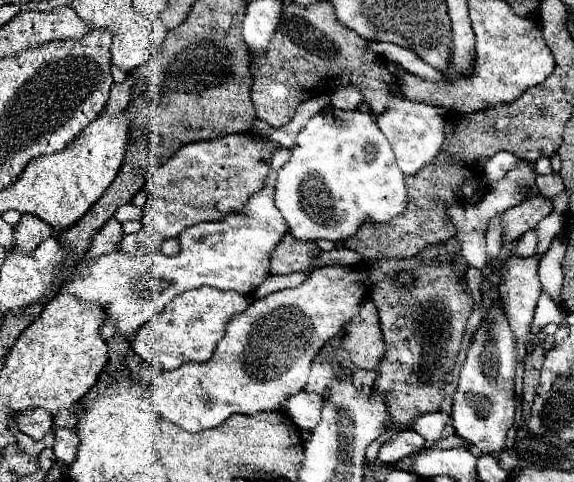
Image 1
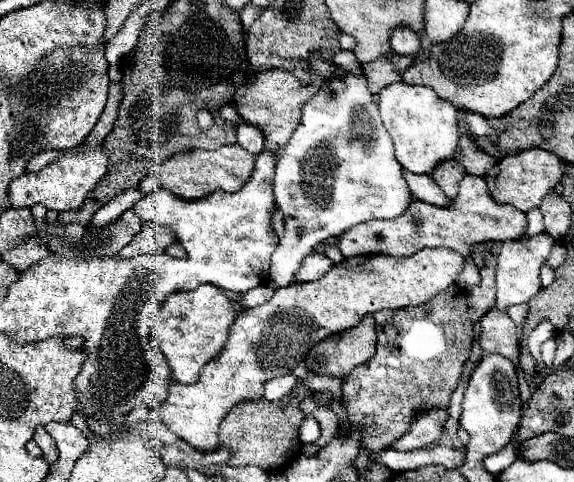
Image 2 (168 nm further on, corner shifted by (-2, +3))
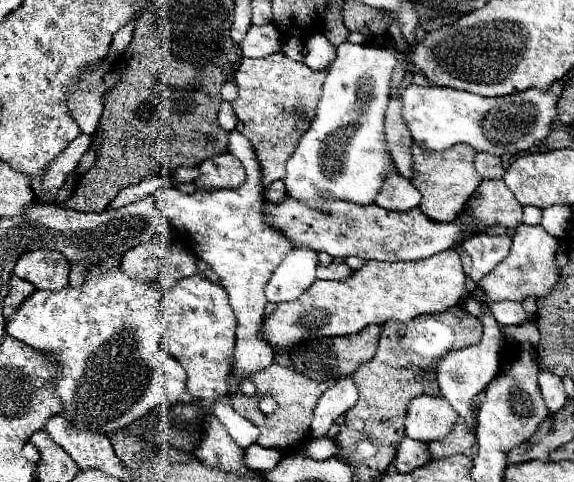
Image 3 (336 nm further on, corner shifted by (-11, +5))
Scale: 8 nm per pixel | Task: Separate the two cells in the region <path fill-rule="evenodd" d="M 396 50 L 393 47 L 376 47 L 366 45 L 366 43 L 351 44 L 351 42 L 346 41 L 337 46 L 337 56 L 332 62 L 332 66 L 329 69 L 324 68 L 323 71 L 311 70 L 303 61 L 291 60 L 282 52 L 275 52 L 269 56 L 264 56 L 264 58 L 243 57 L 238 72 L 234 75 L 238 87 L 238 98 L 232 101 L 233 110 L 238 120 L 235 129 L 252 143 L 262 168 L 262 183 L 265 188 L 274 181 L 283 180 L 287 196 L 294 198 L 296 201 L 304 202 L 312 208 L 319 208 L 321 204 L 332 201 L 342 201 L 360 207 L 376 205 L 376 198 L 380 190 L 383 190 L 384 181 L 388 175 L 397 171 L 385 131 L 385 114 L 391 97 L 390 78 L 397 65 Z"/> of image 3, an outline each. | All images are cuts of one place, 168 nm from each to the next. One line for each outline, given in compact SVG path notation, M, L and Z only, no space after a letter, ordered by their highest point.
M347 41L337 46L337 56L327 69L314 119L286 163L283 181L287 196L312 208L319 208L321 204L332 201L360 207L376 205L384 181L388 175L397 171L385 131L385 114L391 97L390 78L397 65L396 50L393 47L351 44Z
M282 52L264 58L243 57L234 75L238 87L238 98L232 101L238 120L235 129L252 143L262 168L265 188L285 177L287 160L314 119L326 75L327 69L311 70L303 61L291 60Z

